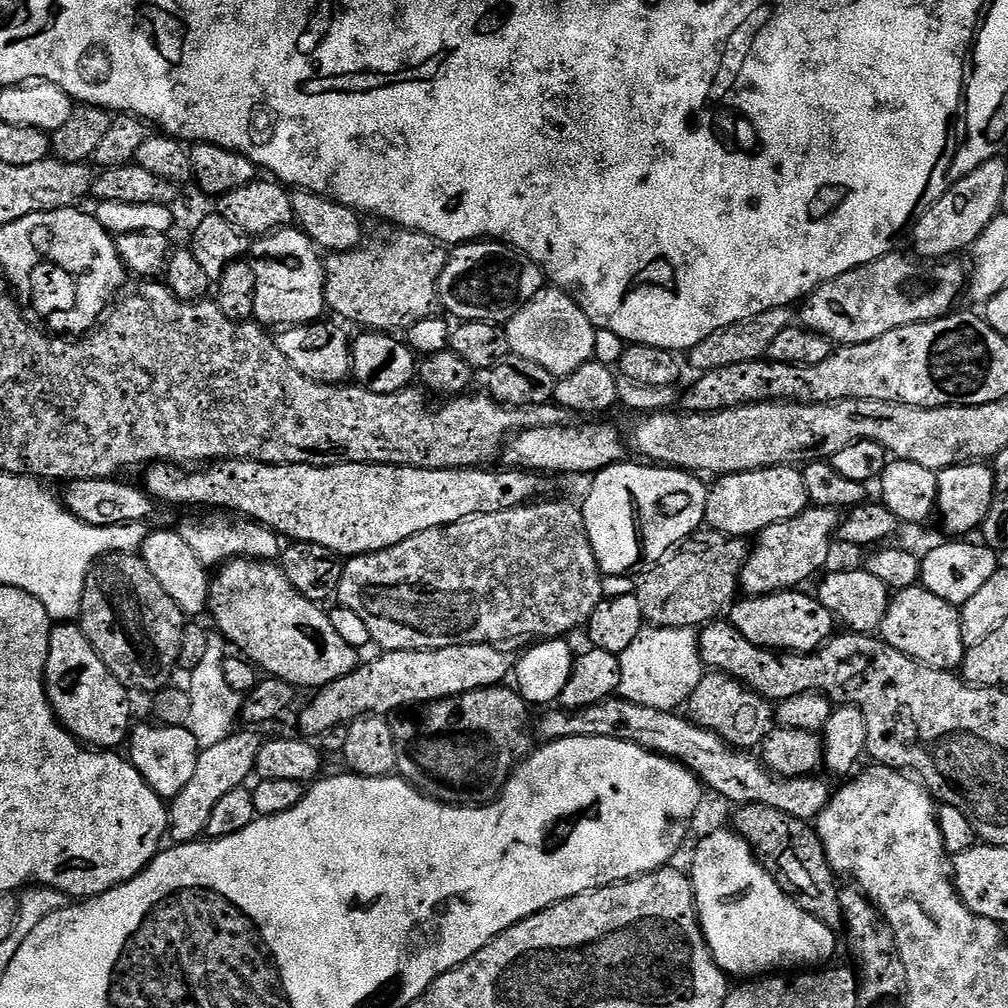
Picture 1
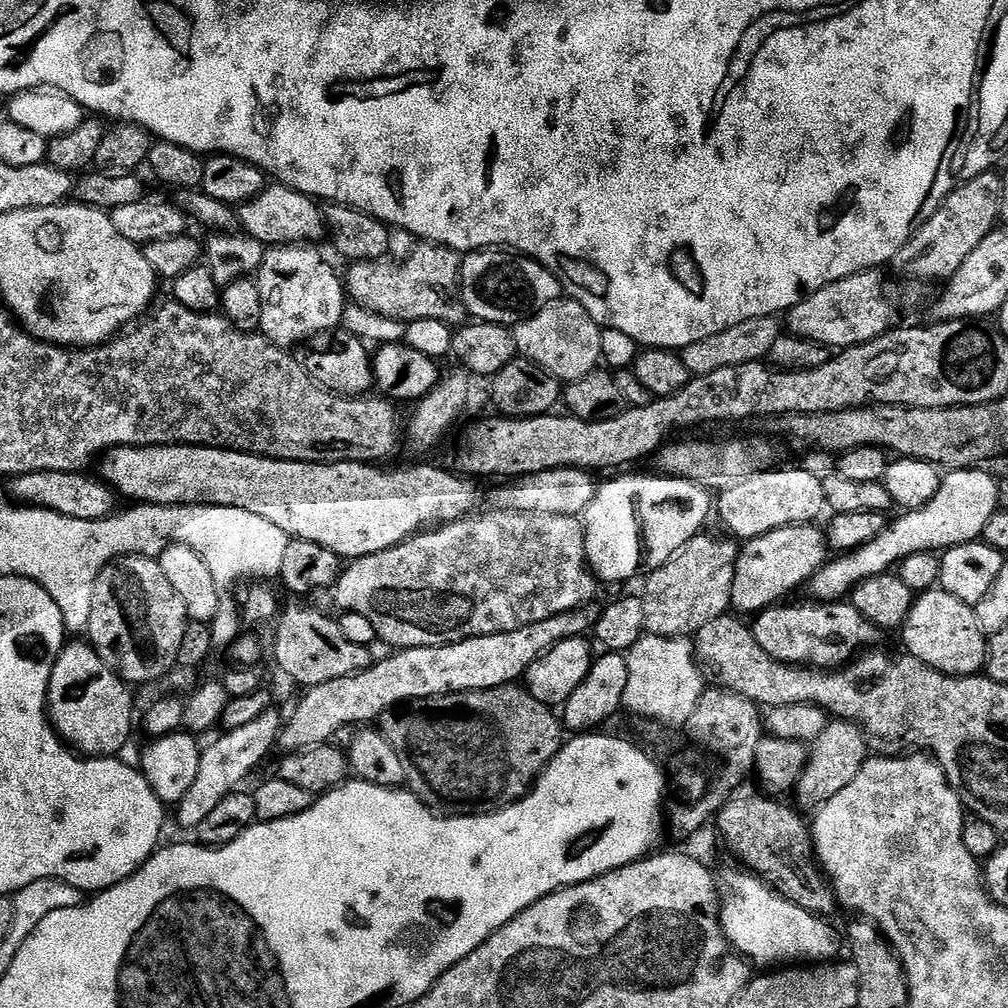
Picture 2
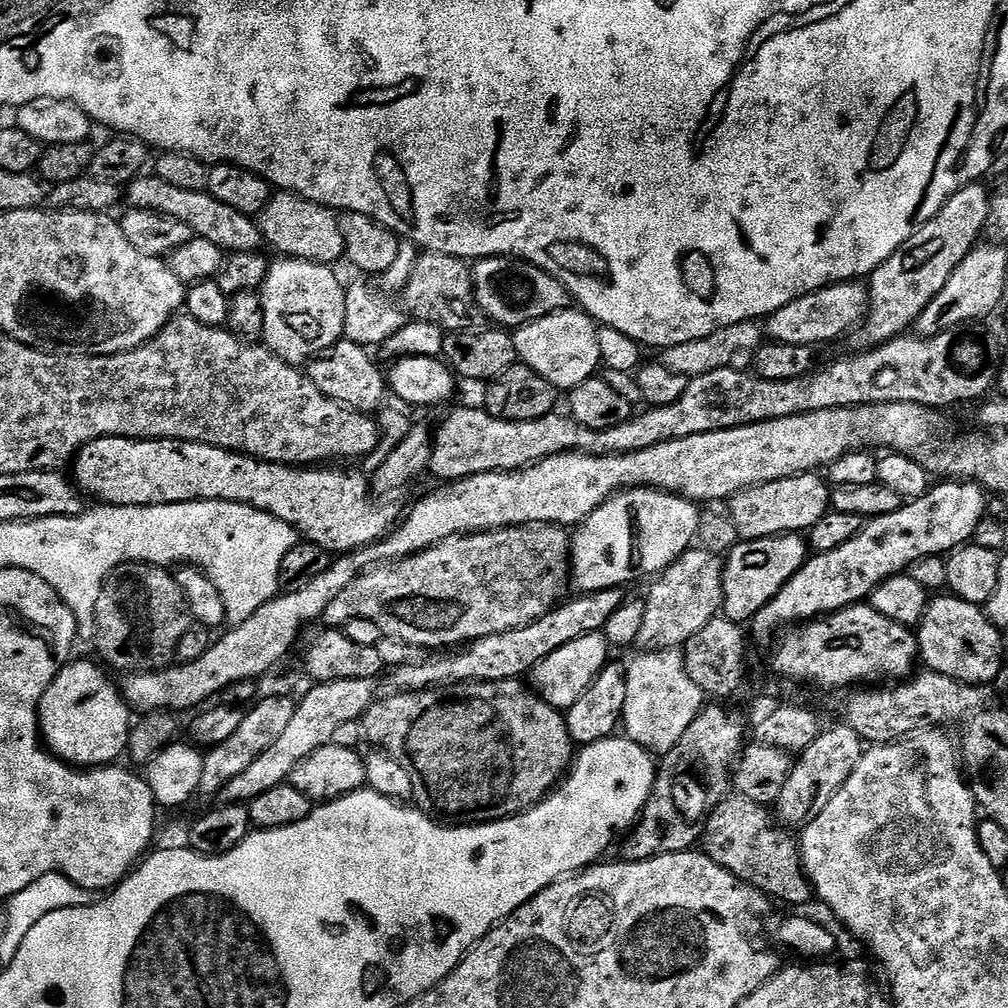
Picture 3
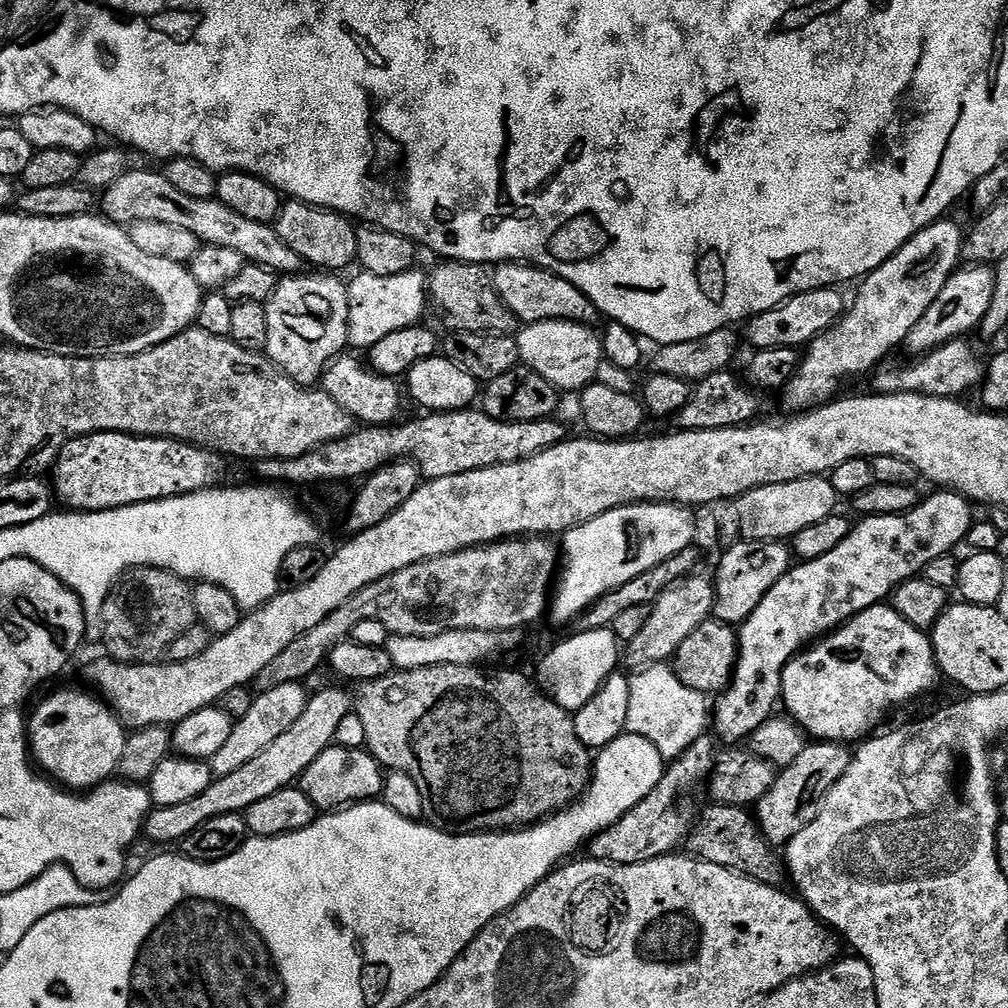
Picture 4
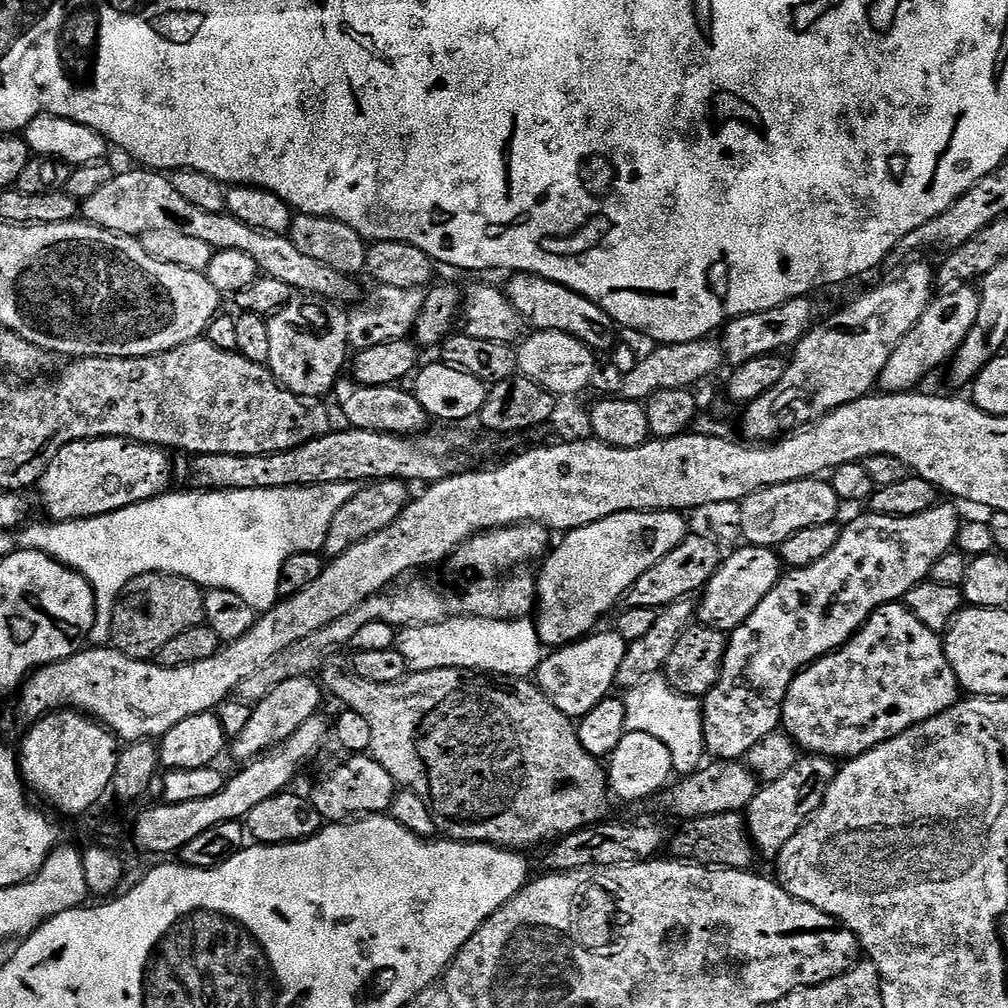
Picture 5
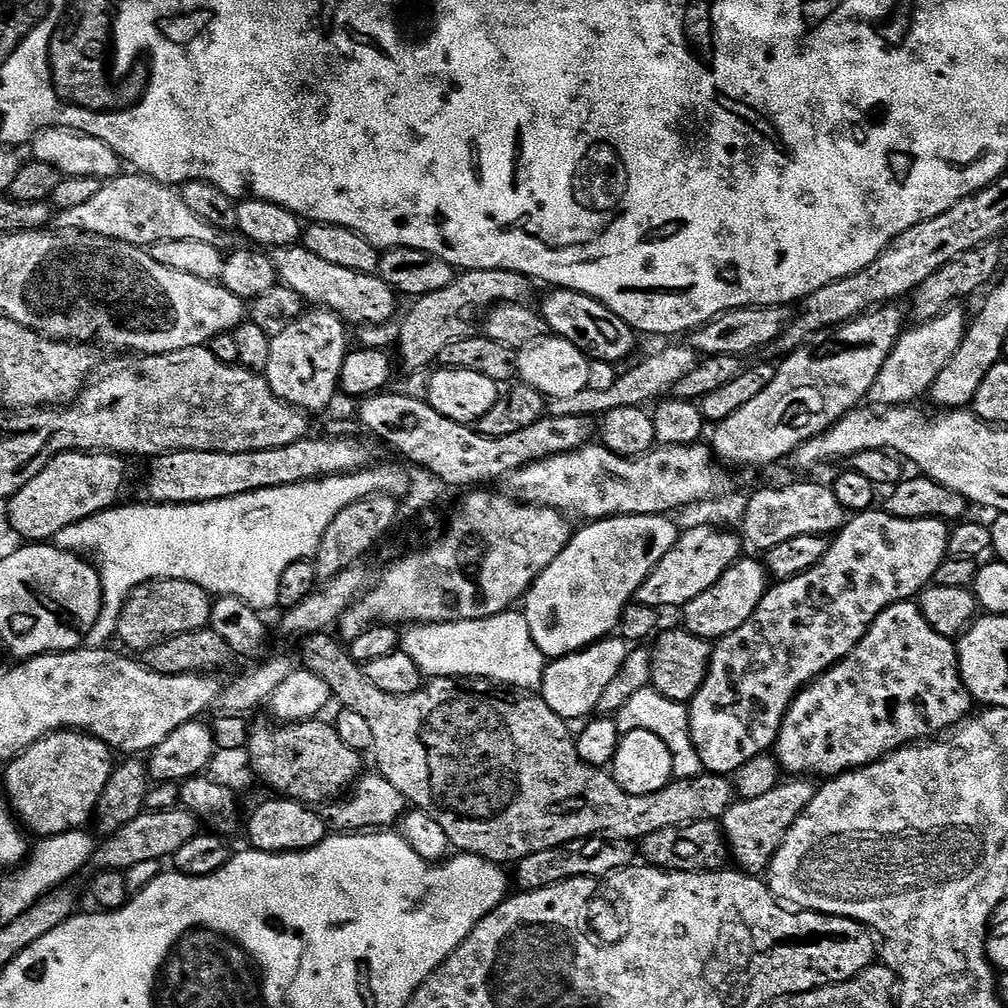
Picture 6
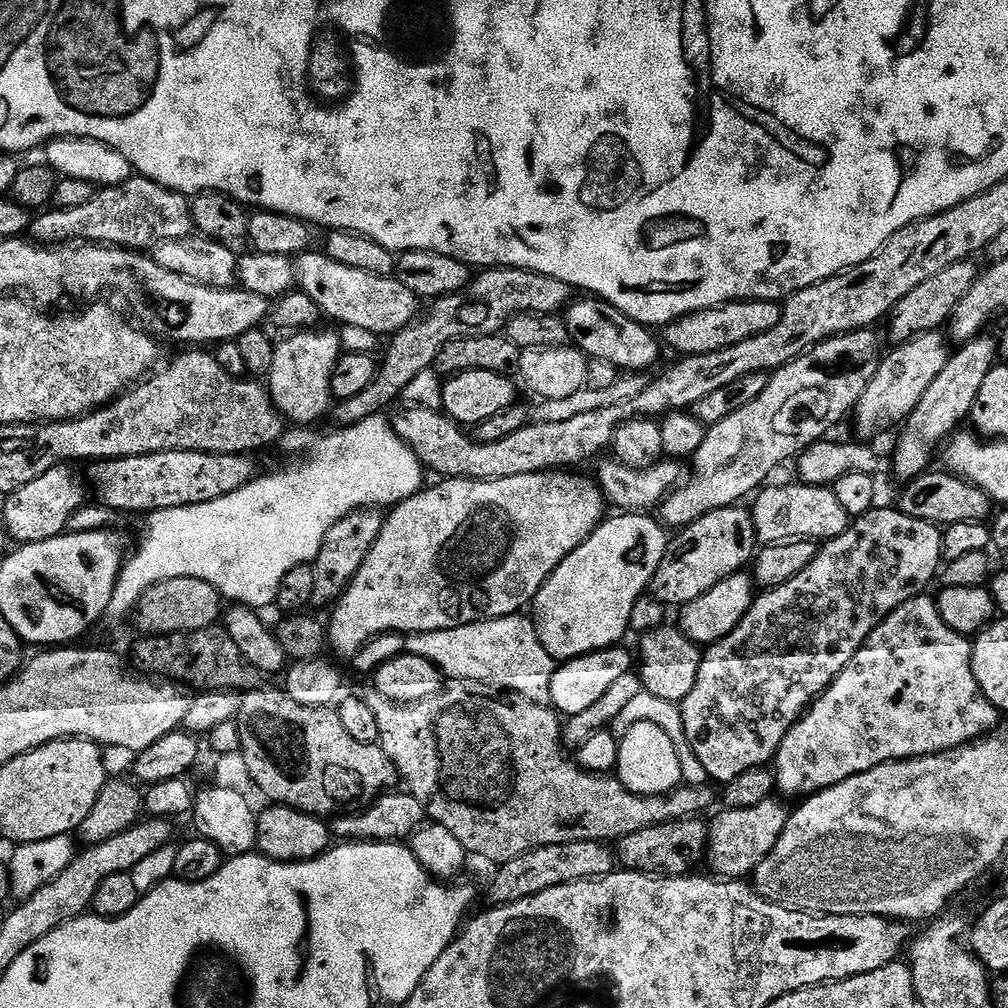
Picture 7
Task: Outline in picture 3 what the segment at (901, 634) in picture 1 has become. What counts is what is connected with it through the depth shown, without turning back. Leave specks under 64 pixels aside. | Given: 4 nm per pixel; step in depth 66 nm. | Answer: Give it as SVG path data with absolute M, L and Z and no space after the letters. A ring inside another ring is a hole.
M940 594L929 603L918 626L919 659L929 672L937 672L946 678L961 680L964 684L988 686L993 683L991 680L999 678L1000 671L1004 668L1004 640L1000 636L1003 636L1001 629L993 624L981 605L966 602L955 594Z

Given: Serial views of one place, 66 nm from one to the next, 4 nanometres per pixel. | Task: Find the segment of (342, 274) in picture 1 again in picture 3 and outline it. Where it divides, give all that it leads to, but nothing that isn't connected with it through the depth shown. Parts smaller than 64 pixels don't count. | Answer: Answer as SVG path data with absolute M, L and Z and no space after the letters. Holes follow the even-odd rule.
M425 251L414 266L412 277L402 291L402 298L403 307L411 319L434 322L445 333L470 332L479 329L486 320L472 289L472 269L456 256Z

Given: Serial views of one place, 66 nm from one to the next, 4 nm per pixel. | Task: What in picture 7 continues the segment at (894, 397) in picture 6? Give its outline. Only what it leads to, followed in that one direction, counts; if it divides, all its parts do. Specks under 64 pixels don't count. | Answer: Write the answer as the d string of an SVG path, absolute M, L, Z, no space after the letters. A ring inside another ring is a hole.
M941 331L924 332L908 343L897 345L881 359L874 378L866 386L866 394L862 394L854 409L856 428L864 435L861 437L868 438L874 430L874 424L881 420L883 414L888 414L889 420L897 424L908 418L948 361L950 348L947 348L945 341L947 339Z

